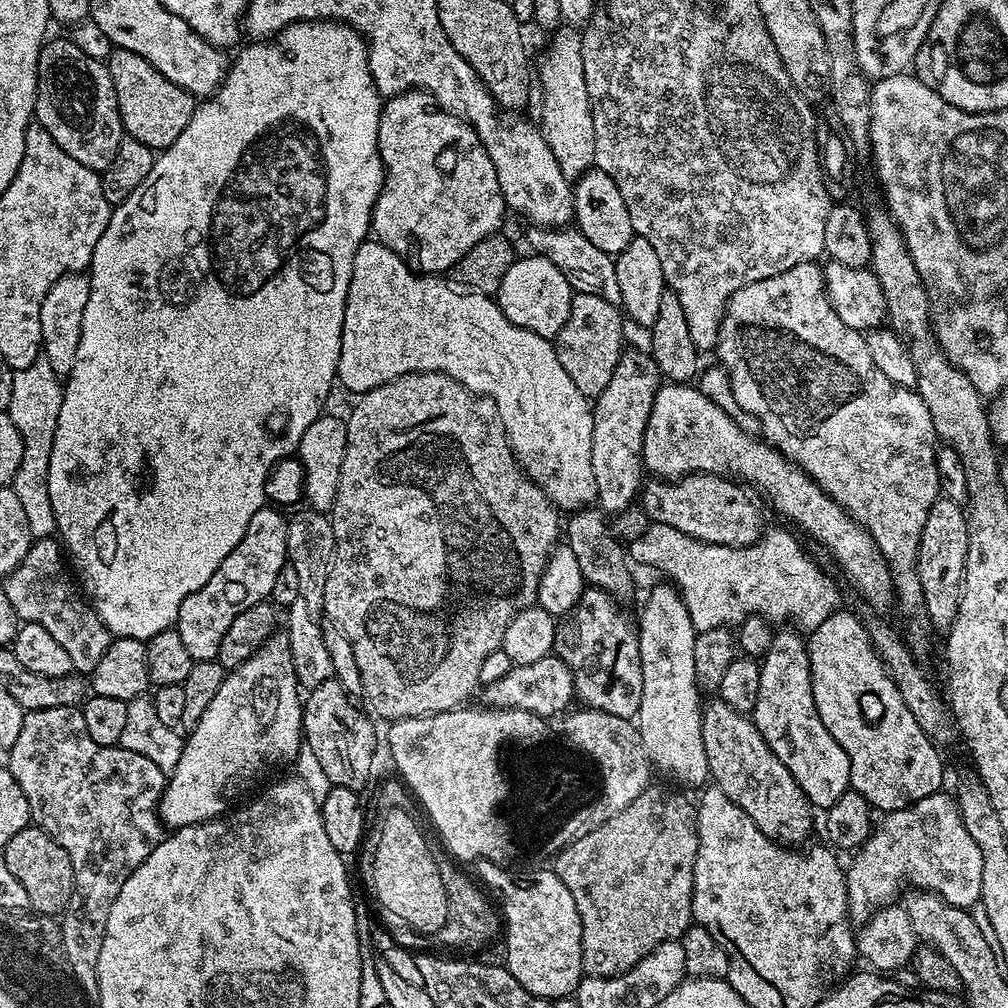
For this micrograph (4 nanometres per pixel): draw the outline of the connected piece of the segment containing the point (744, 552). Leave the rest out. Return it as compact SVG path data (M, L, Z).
M649 523L648 529L638 538L627 541L626 552L637 565L640 563L648 568L657 568L669 576L665 577L675 585L686 602L690 622L697 632L739 626L747 616L765 616L770 622L789 616L797 624L793 624L797 629L811 630L822 626L830 614L842 608L835 582L800 549L799 542L784 528L772 528L769 532L767 529L756 543L747 544L744 548L732 548L695 540L682 530L665 524Z

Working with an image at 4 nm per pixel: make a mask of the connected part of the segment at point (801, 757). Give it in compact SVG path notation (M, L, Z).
M777 631L772 637L770 650L760 660L760 685L758 686L758 702L750 714L750 719L768 748L788 767L790 774L798 782L809 805L816 810L826 810L842 798L842 794L850 788L850 758L846 758L846 750L834 742L830 730L822 726L822 718L818 718L818 710L814 706L812 679L810 678L810 658L805 637L799 631Z

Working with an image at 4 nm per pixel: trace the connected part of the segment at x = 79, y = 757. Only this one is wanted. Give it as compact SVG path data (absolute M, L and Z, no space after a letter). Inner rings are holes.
M54 706L50 710L25 711L22 731L14 746L7 749L6 756L10 774L18 778L18 786L22 786L26 802L30 802L32 824L50 834L70 858L74 882L68 905L58 920L60 947L79 987L95 989L96 963L102 950L102 938L106 938L110 906L114 898L118 898L118 890L122 890L126 878L150 858L166 835L160 823L160 800L164 796L166 774L158 770L150 758L142 758L142 754L134 754L134 750L98 746L86 731L86 718L79 707Z

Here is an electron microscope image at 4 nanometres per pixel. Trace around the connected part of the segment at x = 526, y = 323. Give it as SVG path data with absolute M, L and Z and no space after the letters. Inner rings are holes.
M535 254L521 255L512 261L510 270L506 270L506 278L502 278L502 286L496 291L495 301L500 305L502 314L514 322L514 326L522 326L539 336L555 338L562 330L566 318L570 314L573 290L570 282L544 256Z

